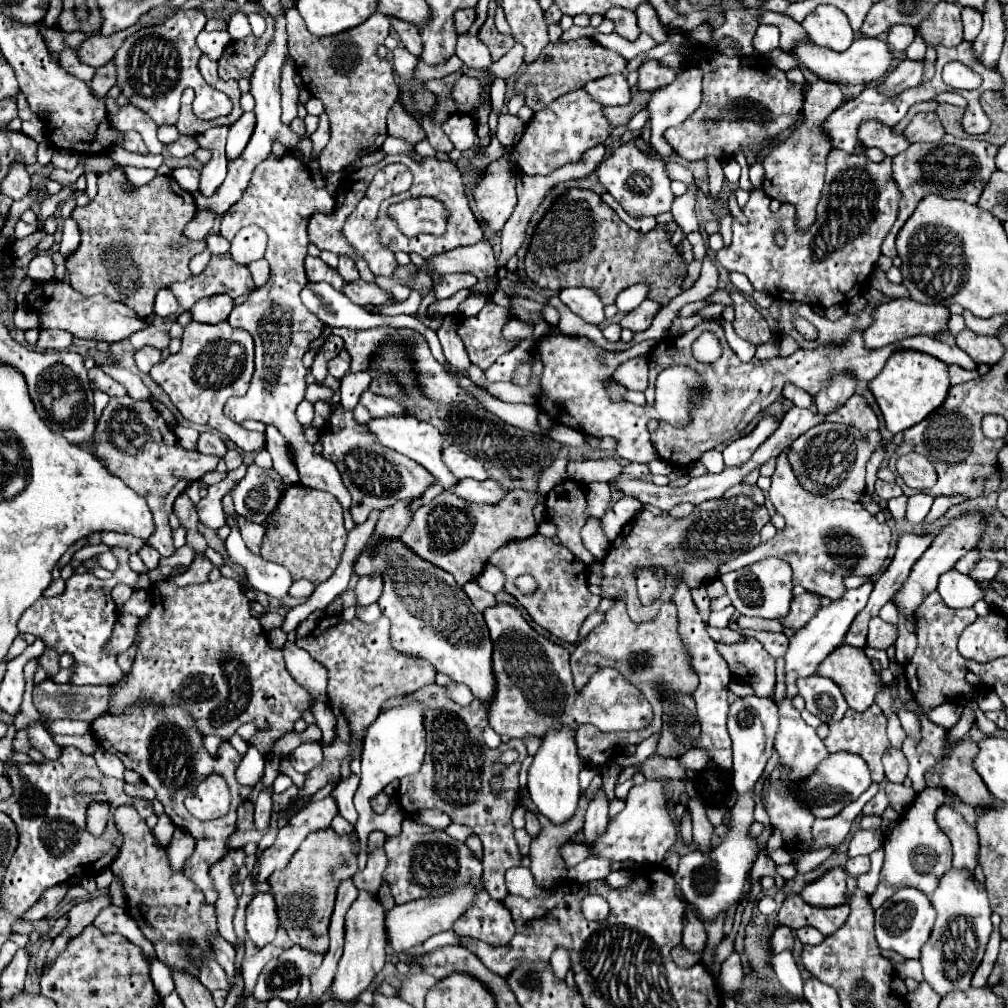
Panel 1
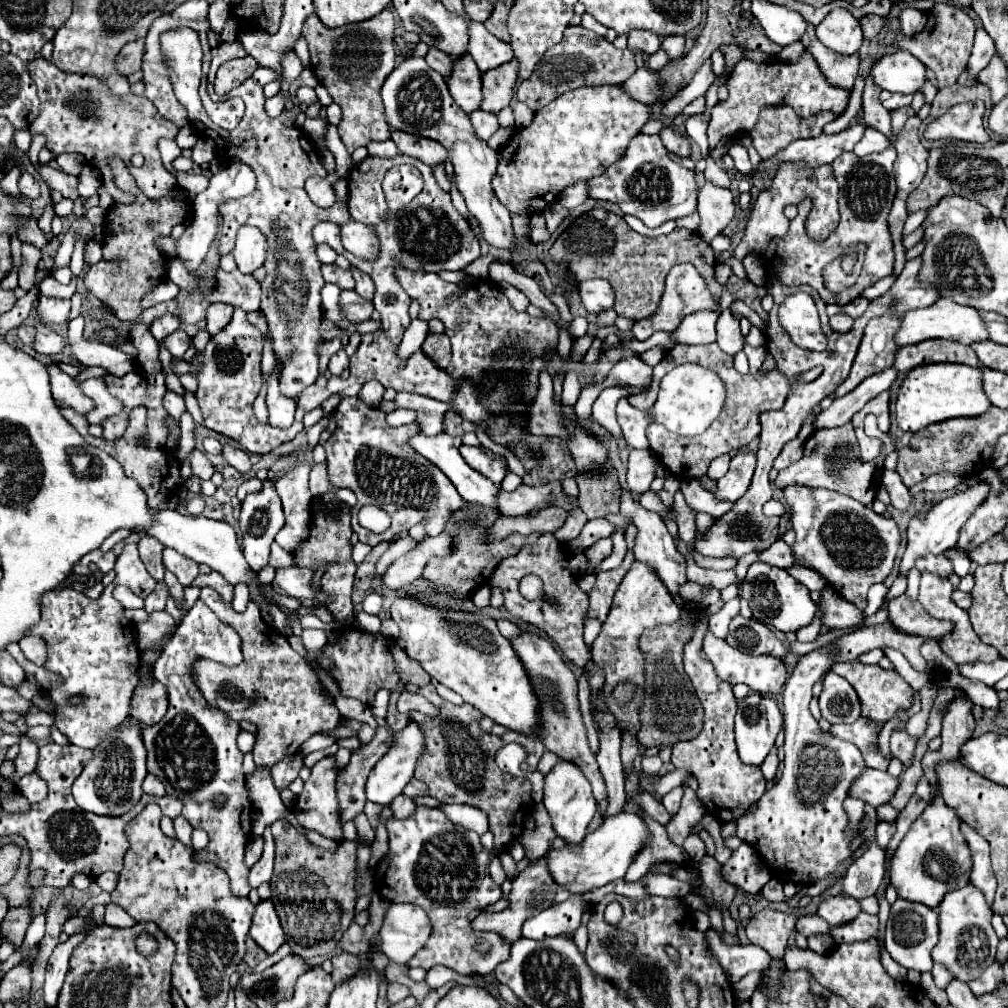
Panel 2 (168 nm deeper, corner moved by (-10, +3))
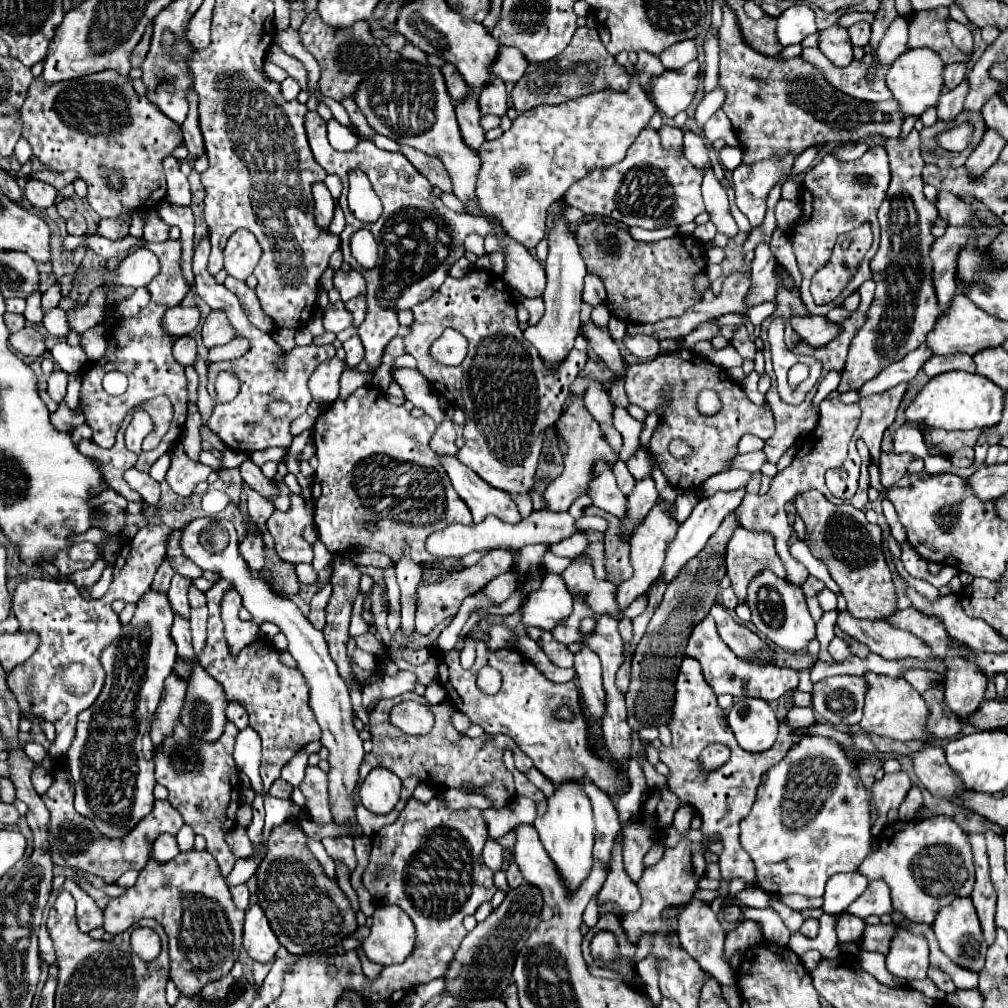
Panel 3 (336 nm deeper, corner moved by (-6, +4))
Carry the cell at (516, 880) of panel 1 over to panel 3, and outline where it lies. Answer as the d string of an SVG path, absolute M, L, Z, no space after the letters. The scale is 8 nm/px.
M490 838L484 846L484 852L482 852L482 858L484 858L484 864L492 870L492 872L498 872L502 870L502 862L504 862L504 850Z

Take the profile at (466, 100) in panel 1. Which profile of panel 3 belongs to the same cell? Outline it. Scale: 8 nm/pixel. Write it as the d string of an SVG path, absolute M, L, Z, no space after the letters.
M494 76L494 82L490 82L490 86L484 86L484 90L480 90L478 104L480 104L482 114L496 114L496 116L506 114L508 104L506 104L504 80Z

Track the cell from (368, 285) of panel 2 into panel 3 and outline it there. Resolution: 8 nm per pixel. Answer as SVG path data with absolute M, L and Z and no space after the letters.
M360 294L358 298L346 302L346 308L354 314L354 324L360 326L362 324L362 318L366 316L366 294Z

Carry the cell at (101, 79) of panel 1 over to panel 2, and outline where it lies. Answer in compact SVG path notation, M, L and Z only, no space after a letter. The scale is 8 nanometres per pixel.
M144 39L128 43L118 55L118 71L122 71L124 75L134 73L136 69L140 69L142 57L144 57Z

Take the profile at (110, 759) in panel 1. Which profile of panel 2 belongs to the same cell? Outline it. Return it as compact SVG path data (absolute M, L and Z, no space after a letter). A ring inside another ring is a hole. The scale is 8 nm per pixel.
M128 543L116 561L116 579L114 579L98 599L86 597L82 591L72 587L56 587L42 595L40 621L28 631L28 635L42 637L48 645L46 669L60 675L60 685L46 689L48 697L56 705L56 727L62 735L68 737L72 745L94 749L102 743L102 731L106 727L116 727L130 713L130 697L136 687L134 665L138 661L138 647L134 643L132 623L122 617L124 607L112 597L112 591L118 585L126 585L140 597L148 597L156 579L146 571L140 561L138 547ZM80 695L80 703L70 703L70 697Z

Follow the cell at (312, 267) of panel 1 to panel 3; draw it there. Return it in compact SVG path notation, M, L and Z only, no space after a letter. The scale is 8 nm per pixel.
M334 270L334 288L340 292L342 300L348 302L350 298L354 298L366 290L366 282L364 282L362 274L356 270L350 270L350 272Z

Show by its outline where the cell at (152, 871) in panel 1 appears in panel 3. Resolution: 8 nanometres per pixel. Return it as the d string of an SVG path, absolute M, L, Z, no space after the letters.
M188 850L168 862L158 862L150 852L136 886L118 898L110 898L104 916L104 930L110 934L120 934L128 924L136 924L142 918L160 922L170 940L170 980L182 994L198 994L206 982L226 976L238 960L246 912L234 906L230 888L212 854Z

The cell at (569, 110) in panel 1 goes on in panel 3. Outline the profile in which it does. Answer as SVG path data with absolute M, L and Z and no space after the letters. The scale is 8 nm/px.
M634 70L630 88L616 92L616 90L602 90L594 94L586 94L582 98L572 98L562 104L554 106L536 106L534 110L528 110L520 114L508 132L504 132L500 138L492 142L484 142L478 150L482 168L476 182L476 194L480 198L480 206L486 214L496 216L502 224L502 228L520 244L526 248L534 248L546 228L546 210L554 200L560 200L564 192L584 178L590 170L606 170L614 164L618 164L624 156L628 146L636 140L640 130L650 122L652 114L658 112L654 102L648 98L648 94L638 84L638 70Z

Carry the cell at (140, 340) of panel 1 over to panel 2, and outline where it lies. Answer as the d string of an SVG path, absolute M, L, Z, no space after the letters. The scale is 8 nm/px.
M178 329L172 337L168 335L166 341L162 341L162 343L164 343L166 349L172 353L174 359L182 359L182 355L184 355L184 353L188 351L188 347L190 347L190 337L186 335L186 331Z

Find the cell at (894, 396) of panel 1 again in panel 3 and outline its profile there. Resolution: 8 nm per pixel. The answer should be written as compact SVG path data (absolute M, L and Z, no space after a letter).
M946 372L930 378L926 386L916 394L916 398L906 408L906 422L944 430L988 428L1000 422L1002 400L1004 390L1000 386L994 386L994 382L988 378L982 378L982 374Z

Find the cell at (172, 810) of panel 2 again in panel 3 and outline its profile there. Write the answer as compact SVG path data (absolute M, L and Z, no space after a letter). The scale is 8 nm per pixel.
M58 758L52 768L52 786L42 794L42 800L46 808L50 810L50 856L54 866L64 868L78 868L82 872L96 874L104 878L106 882L114 884L126 870L142 870L148 860L148 848L158 838L158 834L168 832L176 834L180 830L182 816L174 806L170 806L168 800L154 800L154 810L148 814L148 818L142 818L126 838L106 838L98 832L94 822L90 818L80 816L74 806L74 780L70 778L70 770L66 766L64 758Z

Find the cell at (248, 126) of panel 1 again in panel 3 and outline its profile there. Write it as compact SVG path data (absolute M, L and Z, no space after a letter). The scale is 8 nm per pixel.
M286 78L286 80L280 84L280 88L282 88L284 100L294 100L294 98L298 96L298 92L300 92L300 86L296 84L294 78Z

